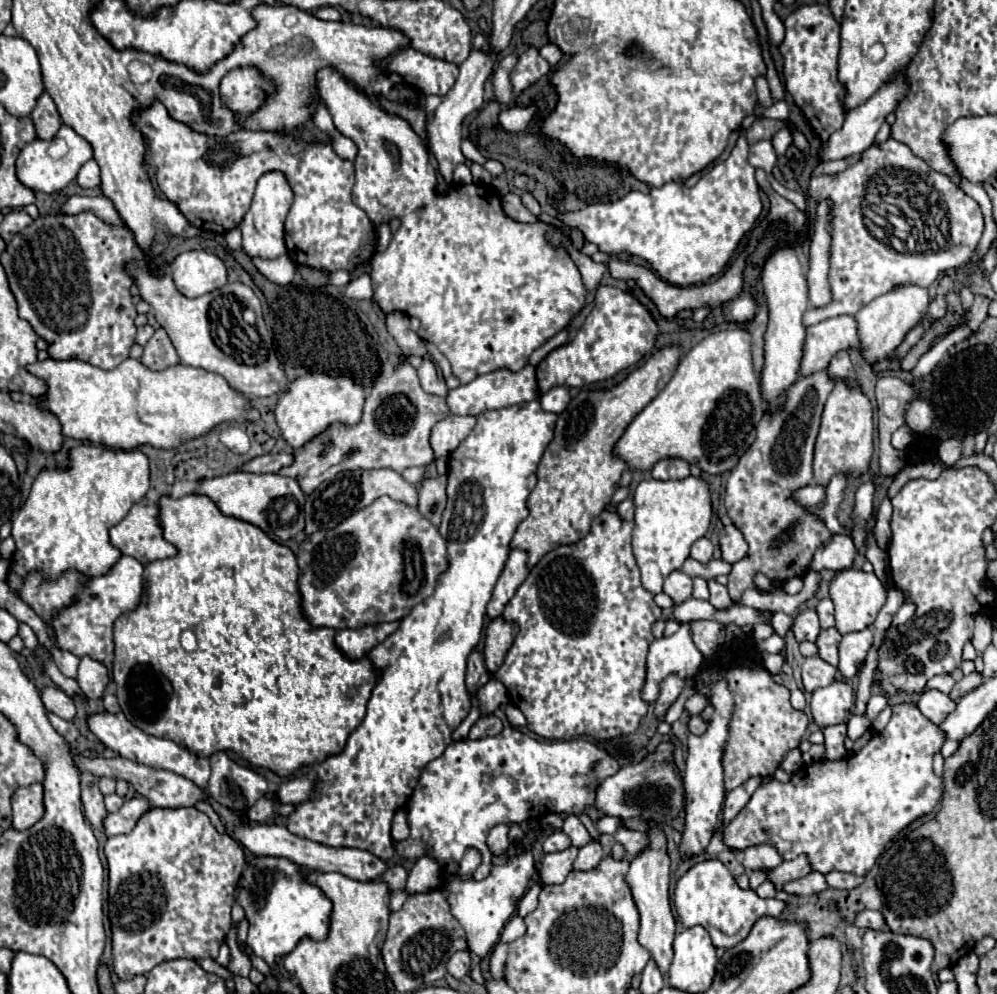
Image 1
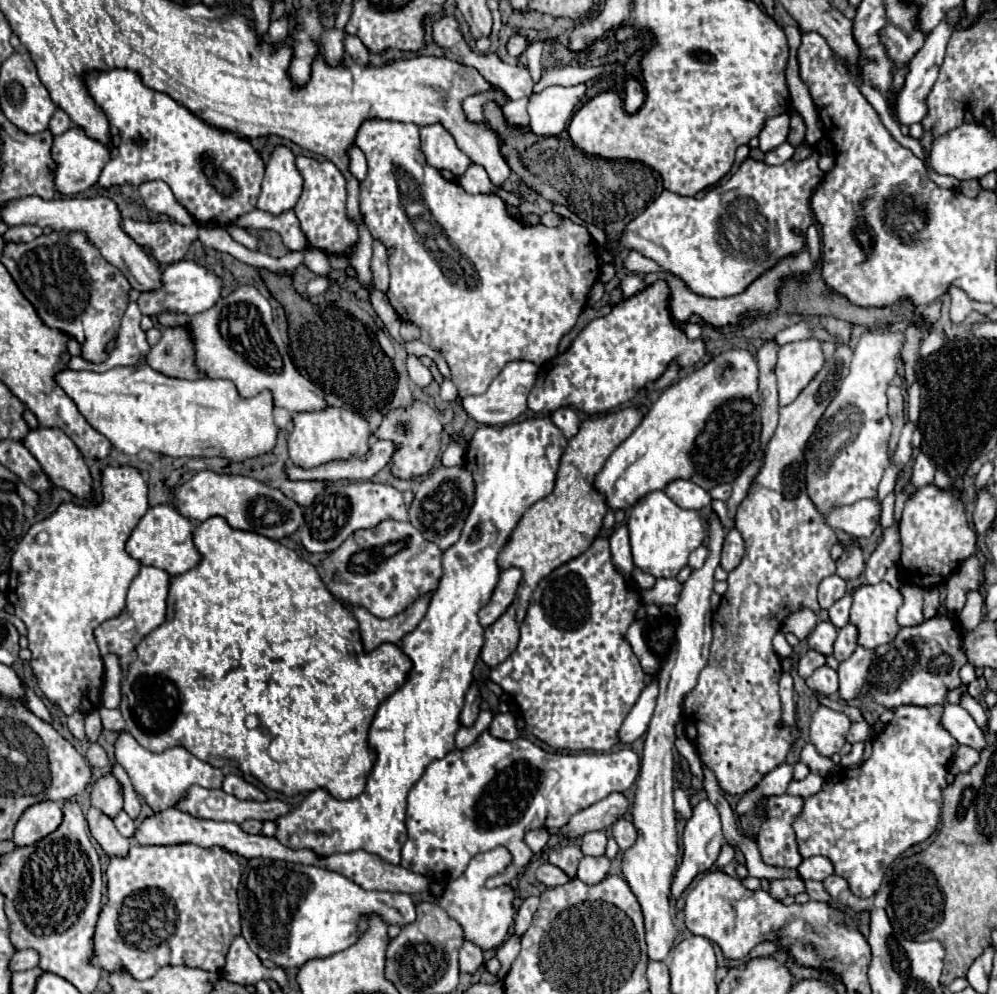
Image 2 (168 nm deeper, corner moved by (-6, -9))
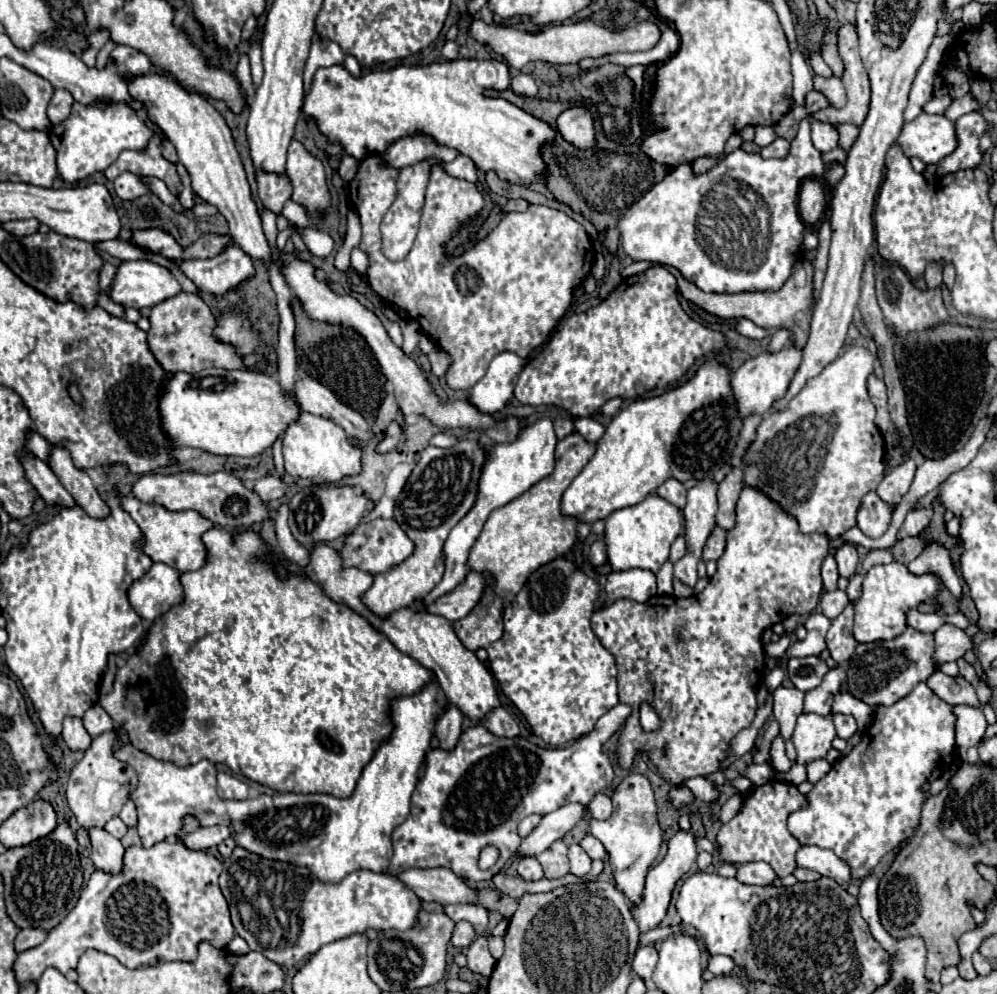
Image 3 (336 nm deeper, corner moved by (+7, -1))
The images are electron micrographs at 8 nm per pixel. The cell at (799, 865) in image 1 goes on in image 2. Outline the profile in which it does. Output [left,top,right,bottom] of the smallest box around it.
[797,857,833,881]

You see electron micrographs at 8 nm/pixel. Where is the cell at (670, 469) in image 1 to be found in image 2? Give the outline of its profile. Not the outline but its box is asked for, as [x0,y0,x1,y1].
[665,479,711,509]

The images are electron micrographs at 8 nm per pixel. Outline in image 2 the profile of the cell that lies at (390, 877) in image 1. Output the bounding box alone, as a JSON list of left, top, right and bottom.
[237,857,415,969]

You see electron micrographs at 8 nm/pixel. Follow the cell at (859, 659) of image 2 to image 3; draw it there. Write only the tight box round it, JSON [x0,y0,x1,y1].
[802,667,846,715]

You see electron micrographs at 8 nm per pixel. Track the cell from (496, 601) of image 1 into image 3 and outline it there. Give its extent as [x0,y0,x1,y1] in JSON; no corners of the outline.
[426,571,486,621]

